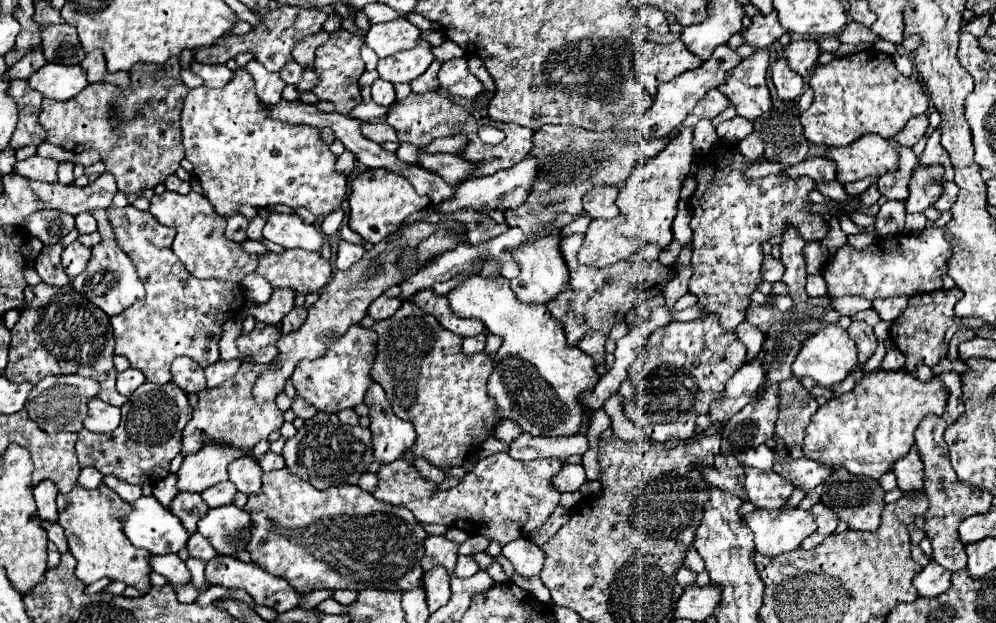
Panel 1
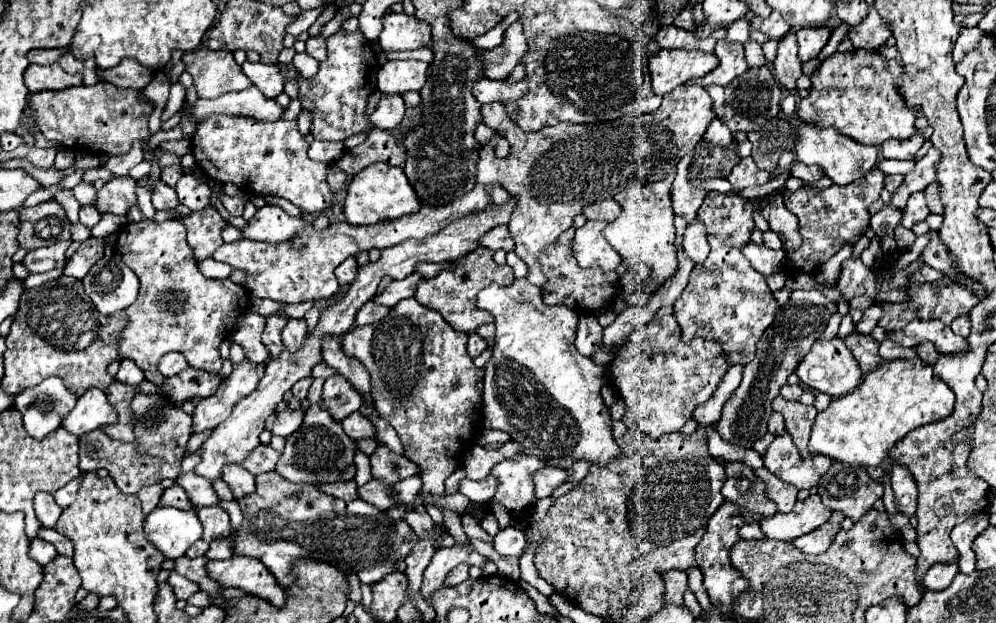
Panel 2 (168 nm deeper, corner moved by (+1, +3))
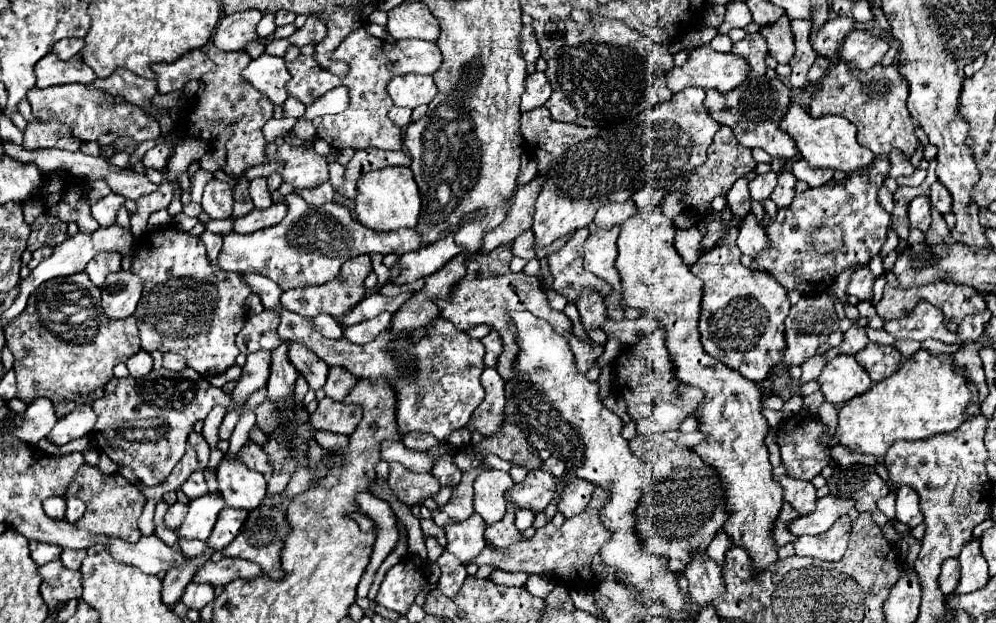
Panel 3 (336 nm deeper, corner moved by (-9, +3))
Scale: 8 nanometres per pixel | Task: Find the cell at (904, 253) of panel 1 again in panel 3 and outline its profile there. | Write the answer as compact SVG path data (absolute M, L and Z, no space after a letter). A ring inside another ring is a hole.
M861 267L861 269L857 269L851 275L847 293L855 295L859 301L871 301L871 297L873 297L873 283L875 283L875 277L873 277L871 269L869 267Z

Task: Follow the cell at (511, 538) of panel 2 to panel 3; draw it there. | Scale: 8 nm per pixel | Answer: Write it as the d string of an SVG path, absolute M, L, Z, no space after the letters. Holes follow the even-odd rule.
M509 505L505 517L499 523L495 523L495 525L485 529L485 537L493 545L497 545L499 549L509 549L515 543L521 543L523 541L523 533L515 527L513 521L515 521L515 505Z

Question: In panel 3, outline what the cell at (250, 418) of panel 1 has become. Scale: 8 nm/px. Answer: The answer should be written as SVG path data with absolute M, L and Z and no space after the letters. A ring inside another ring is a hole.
M255 351L255 353L247 355L243 373L237 379L237 385L231 393L231 401L235 405L243 405L251 393L255 393L267 385L269 361L271 361L271 351Z

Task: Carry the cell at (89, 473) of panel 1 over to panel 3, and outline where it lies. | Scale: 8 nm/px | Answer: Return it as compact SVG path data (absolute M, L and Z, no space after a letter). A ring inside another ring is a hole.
M75 495L65 497L65 503L67 503L67 513L65 513L65 519L67 519L69 523L77 521L77 519L83 515L83 511L85 511L85 503L83 503L79 497L75 497Z

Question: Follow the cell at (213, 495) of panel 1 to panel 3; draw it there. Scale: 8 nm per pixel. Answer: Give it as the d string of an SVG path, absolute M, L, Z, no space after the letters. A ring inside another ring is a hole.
M203 471L191 473L191 477L181 485L181 491L183 491L189 499L197 499L197 497L207 495L209 489L207 489L207 481L205 481L205 473L203 473Z

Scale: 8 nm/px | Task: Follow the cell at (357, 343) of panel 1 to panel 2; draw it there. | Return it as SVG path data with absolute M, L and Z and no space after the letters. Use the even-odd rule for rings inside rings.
M333 375L325 381L319 407L327 409L335 421L343 421L351 413L359 411L361 405L363 405L361 395L343 375Z

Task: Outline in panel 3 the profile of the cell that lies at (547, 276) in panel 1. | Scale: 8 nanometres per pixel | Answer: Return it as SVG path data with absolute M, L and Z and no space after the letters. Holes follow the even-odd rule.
M683 89L681 93L675 93L671 101L655 105L655 121L651 121L649 109L639 117L611 129L557 123L549 117L549 111L545 107L521 113L521 135L527 145L537 145L537 177L543 177L543 187L535 201L535 215L531 227L535 233L535 251L549 247L553 241L573 233L577 227L587 227L593 221L597 209L605 203L623 203L643 187L667 189L677 181L687 181L689 173L703 165L707 149L715 133L719 131L719 123L707 113L703 99L705 89Z

